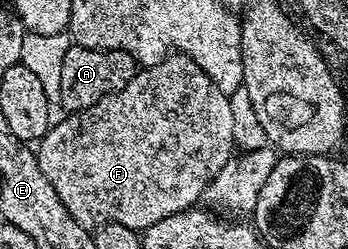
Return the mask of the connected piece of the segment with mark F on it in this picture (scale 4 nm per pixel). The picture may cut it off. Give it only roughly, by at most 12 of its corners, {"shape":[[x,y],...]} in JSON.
{"shape":[[189,56],[57,119],[35,154],[83,228],[188,211],[234,155]]}

